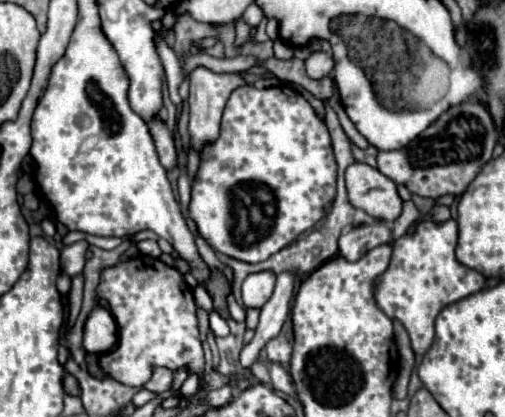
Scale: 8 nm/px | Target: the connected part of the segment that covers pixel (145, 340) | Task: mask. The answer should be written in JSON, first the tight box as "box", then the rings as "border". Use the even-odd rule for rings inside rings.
{"box":[96,256,204,388],"border":[[[136,256],[126,262],[118,262],[114,266],[108,266],[100,274],[100,282],[96,286],[96,300],[106,300],[110,304],[110,312],[118,324],[118,342],[114,350],[100,356],[100,368],[112,376],[114,380],[142,388],[156,366],[164,366],[170,370],[178,370],[180,366],[188,366],[190,372],[202,374],[204,368],[204,356],[202,356],[202,344],[198,340],[198,322],[196,322],[196,302],[192,288],[184,282],[184,276],[172,268],[166,266],[162,260],[152,256]]]}

